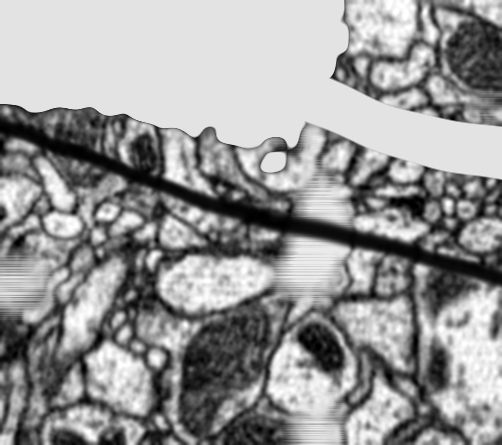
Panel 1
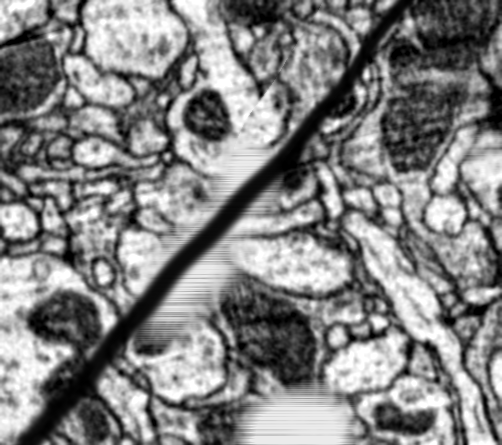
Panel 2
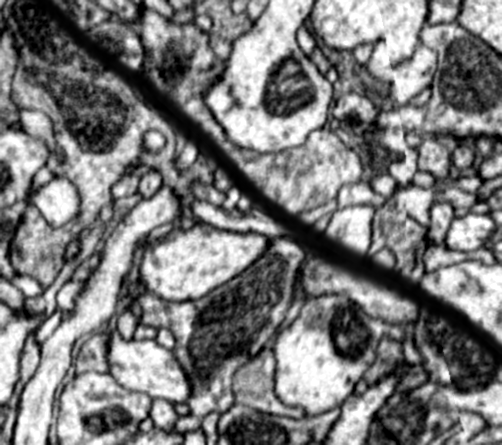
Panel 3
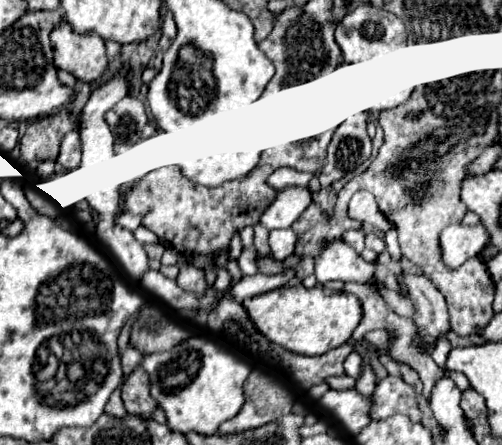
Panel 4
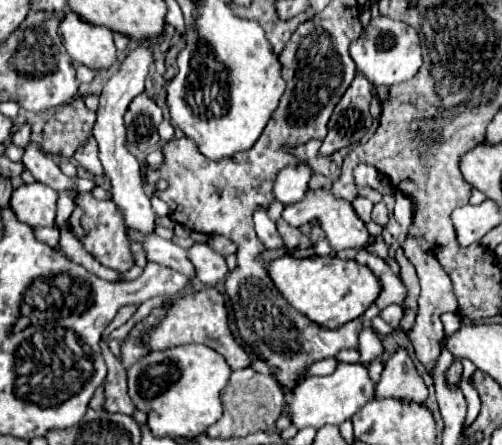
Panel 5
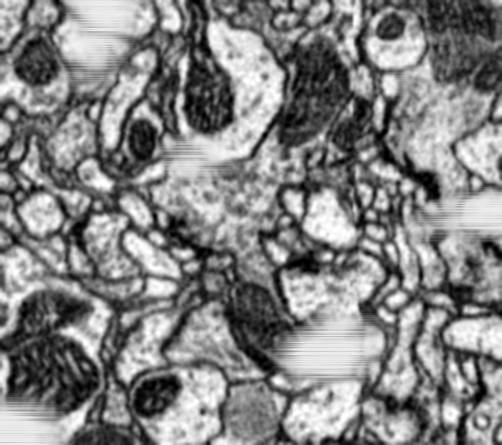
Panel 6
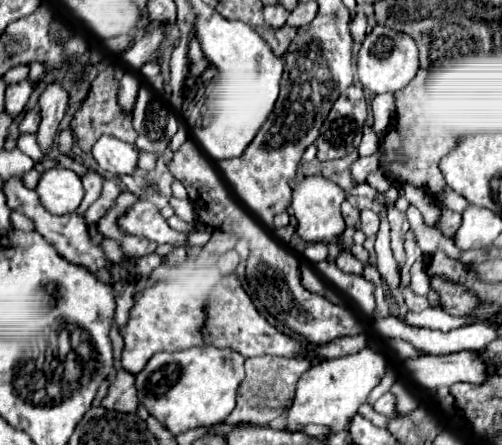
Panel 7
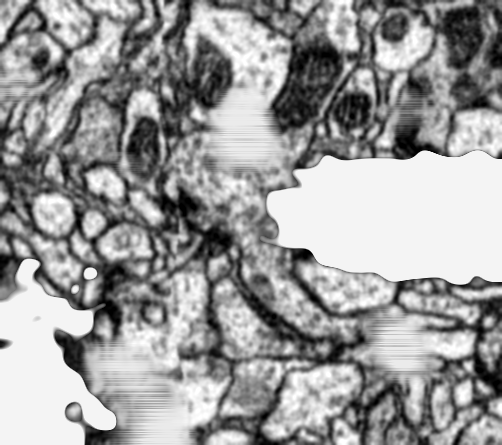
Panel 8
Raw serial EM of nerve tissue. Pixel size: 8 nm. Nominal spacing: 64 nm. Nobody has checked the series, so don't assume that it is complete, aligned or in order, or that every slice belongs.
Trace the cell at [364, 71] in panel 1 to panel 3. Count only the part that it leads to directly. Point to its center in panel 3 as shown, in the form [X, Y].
[360, 54]

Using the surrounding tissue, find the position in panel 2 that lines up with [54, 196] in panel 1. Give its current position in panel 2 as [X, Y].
[447, 182]

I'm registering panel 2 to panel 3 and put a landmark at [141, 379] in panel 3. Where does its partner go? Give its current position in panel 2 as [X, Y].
[362, 380]

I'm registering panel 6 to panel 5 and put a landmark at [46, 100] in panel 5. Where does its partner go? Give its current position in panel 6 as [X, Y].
[46, 111]

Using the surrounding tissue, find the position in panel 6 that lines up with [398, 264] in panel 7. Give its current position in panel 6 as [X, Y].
[414, 237]

